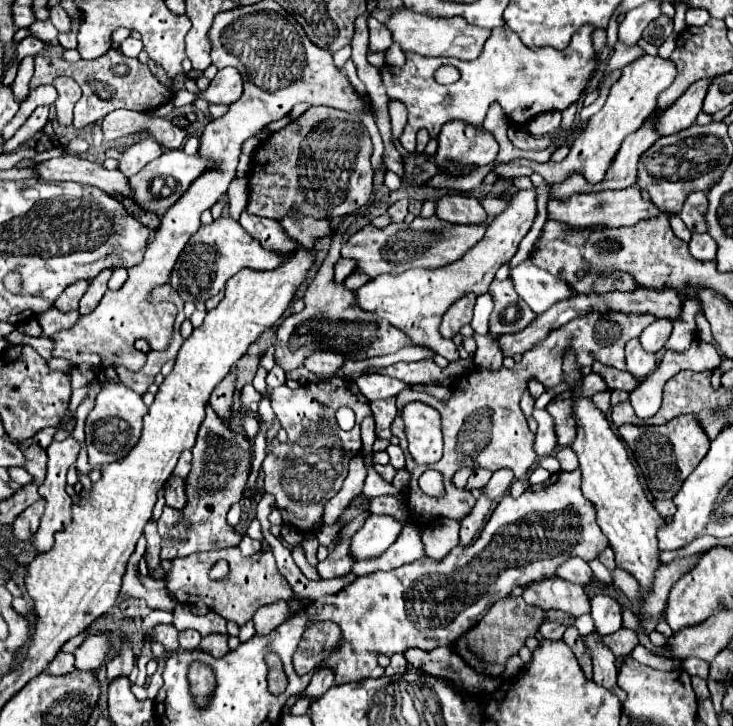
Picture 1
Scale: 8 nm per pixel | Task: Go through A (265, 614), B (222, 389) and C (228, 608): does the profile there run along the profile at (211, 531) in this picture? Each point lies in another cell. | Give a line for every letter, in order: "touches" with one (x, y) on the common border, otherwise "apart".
A: apart
B: touches (217, 414)
C: touches (205, 551)

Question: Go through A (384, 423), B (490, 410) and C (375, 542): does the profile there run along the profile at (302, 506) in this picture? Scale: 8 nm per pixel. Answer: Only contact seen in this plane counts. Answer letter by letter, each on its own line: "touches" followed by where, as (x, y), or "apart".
A: touches (370, 408)
B: touches (360, 391)
C: apart

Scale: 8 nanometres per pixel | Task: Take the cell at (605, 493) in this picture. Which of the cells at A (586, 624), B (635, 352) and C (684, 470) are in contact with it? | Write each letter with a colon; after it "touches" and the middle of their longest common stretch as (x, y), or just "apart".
A: apart
B: apart
C: touches (621, 438)

